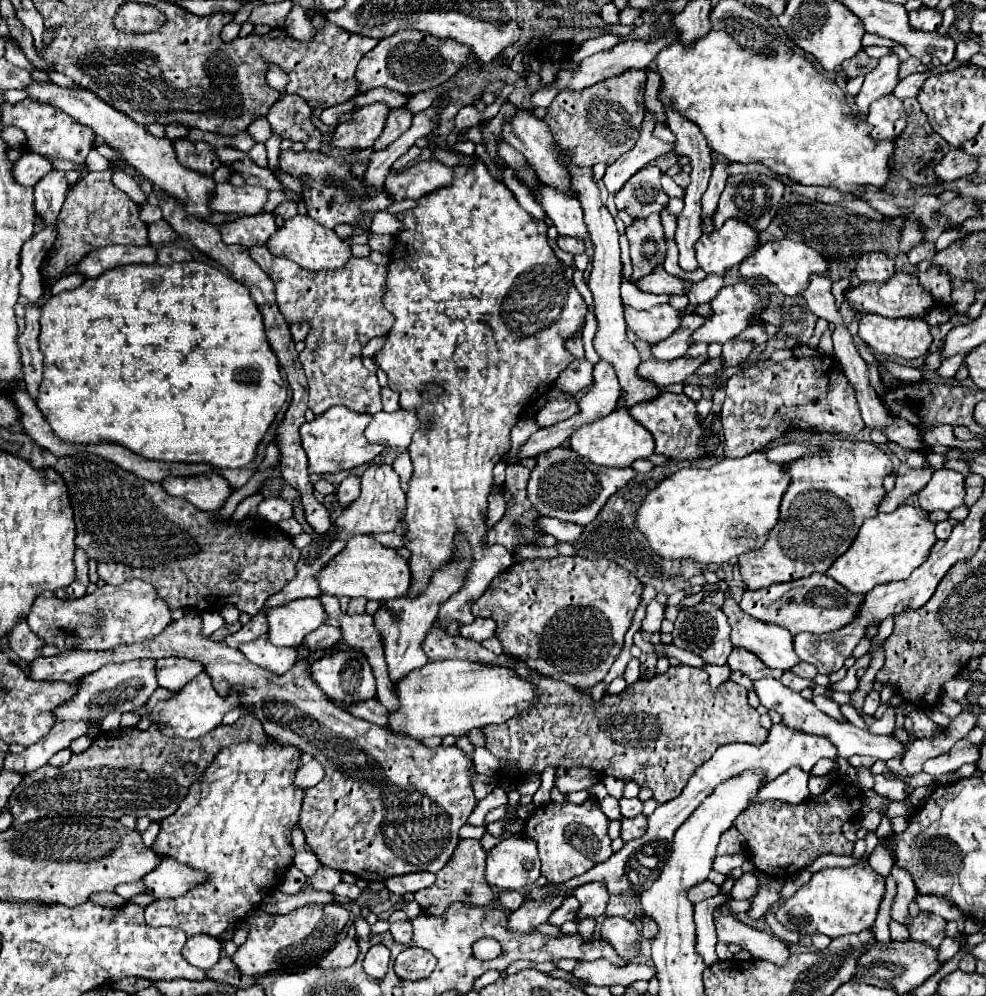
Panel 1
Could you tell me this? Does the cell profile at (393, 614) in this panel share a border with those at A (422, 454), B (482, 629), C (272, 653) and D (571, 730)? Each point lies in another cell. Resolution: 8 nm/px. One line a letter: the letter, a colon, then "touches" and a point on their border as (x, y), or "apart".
A: touches (442, 568)
B: apart
C: apart
D: touches (423, 641)

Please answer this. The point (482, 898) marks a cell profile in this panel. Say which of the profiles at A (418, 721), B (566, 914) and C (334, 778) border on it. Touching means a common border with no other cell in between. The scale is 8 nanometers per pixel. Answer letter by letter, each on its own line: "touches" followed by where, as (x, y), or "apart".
A: apart
B: apart
C: touches (451, 856)

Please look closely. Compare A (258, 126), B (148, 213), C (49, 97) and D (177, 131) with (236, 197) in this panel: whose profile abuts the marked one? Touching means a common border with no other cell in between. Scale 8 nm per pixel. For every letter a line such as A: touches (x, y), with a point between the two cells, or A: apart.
A: apart
B: apart
C: touches (210, 199)
D: apart

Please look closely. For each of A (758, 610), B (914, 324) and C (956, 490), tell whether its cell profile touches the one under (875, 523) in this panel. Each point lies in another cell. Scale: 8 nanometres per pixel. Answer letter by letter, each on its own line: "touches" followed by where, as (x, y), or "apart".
A: touches (843, 585)
B: apart
C: touches (923, 508)

